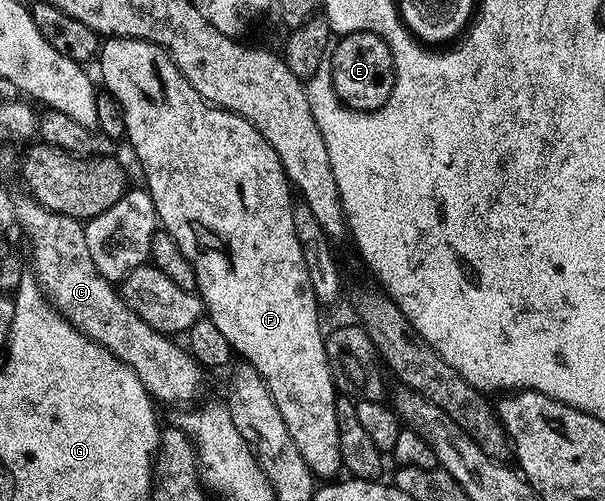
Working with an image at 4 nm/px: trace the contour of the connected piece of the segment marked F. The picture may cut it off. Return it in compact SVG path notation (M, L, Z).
M126 36L107 38L102 41L97 53L97 65L99 72L103 75L103 84L111 91L113 99L119 103L123 111L123 124L127 127L127 136L131 139L131 148L139 159L139 168L147 179L145 191L153 198L155 215L158 223L171 235L173 243L179 247L179 252L191 263L195 271L195 284L197 295L203 302L206 315L225 334L225 342L229 342L232 353L242 358L246 363L252 364L266 380L267 388L271 392L273 402L277 410L281 410L281 418L285 418L285 426L297 442L297 450L301 450L301 458L305 458L305 466L309 466L312 476L316 478L335 478L340 475L343 463L341 462L341 450L339 449L339 435L337 434L337 410L335 409L335 397L337 389L327 361L327 346L325 343L325 328L319 325L319 311L321 305L319 299L313 294L313 282L309 282L309 270L305 266L305 254L301 254L301 242L297 238L297 230L293 226L293 214L291 213L293 199L293 187L287 179L281 158L269 146L269 142L253 127L245 118L237 114L227 112L224 108L217 108L214 104L207 103L197 90L181 74L179 67L175 65L165 49L151 44L147 40L129 40Z

